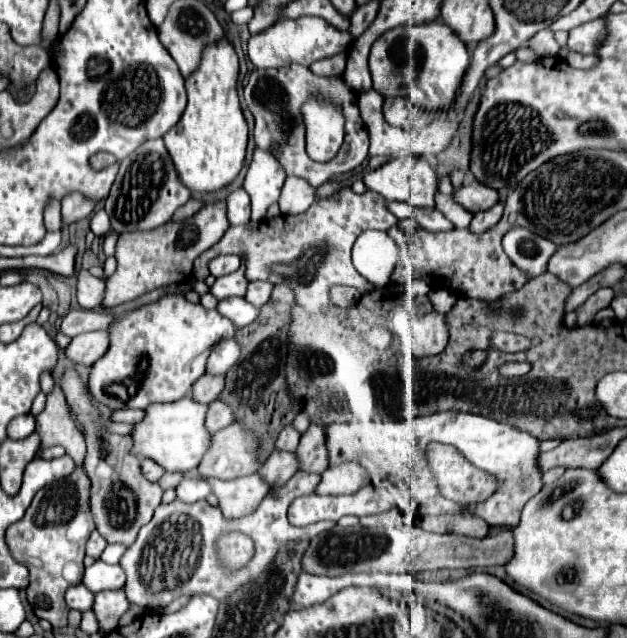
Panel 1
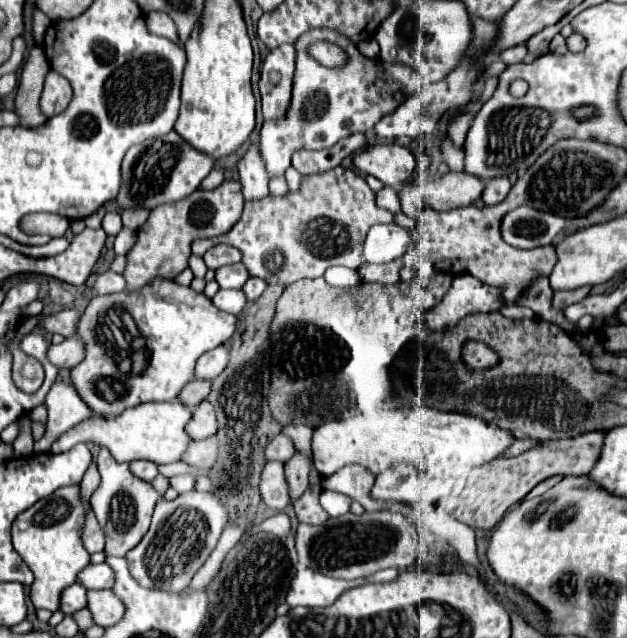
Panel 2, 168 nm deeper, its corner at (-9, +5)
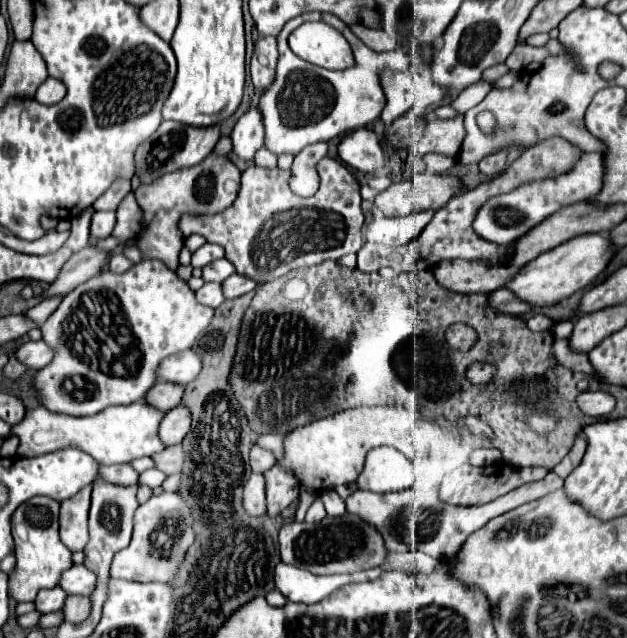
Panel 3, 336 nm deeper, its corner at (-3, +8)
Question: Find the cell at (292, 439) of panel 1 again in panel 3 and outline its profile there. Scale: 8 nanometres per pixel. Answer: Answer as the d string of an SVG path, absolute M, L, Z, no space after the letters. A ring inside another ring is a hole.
M254 446L250 450L250 468L252 468L252 472L260 472L262 474L268 468L272 468L274 464L276 464L276 458L274 458L272 452L262 450L260 446Z

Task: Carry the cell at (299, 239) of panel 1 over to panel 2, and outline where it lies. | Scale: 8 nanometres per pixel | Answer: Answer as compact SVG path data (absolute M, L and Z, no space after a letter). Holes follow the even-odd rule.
M334 167L328 173L310 175L304 179L302 189L298 193L286 193L284 197L264 197L260 201L246 203L244 213L240 221L224 235L218 235L214 239L198 239L192 243L192 253L198 257L204 257L204 253L220 243L228 243L242 251L242 261L252 277L266 279L270 285L282 285L296 283L298 279L316 279L322 277L324 271L332 265L342 265L348 269L360 269L362 267L362 243L368 233L368 229L376 223L392 223L394 213L382 209L376 205L376 193L366 185L364 177L358 175L352 169Z

